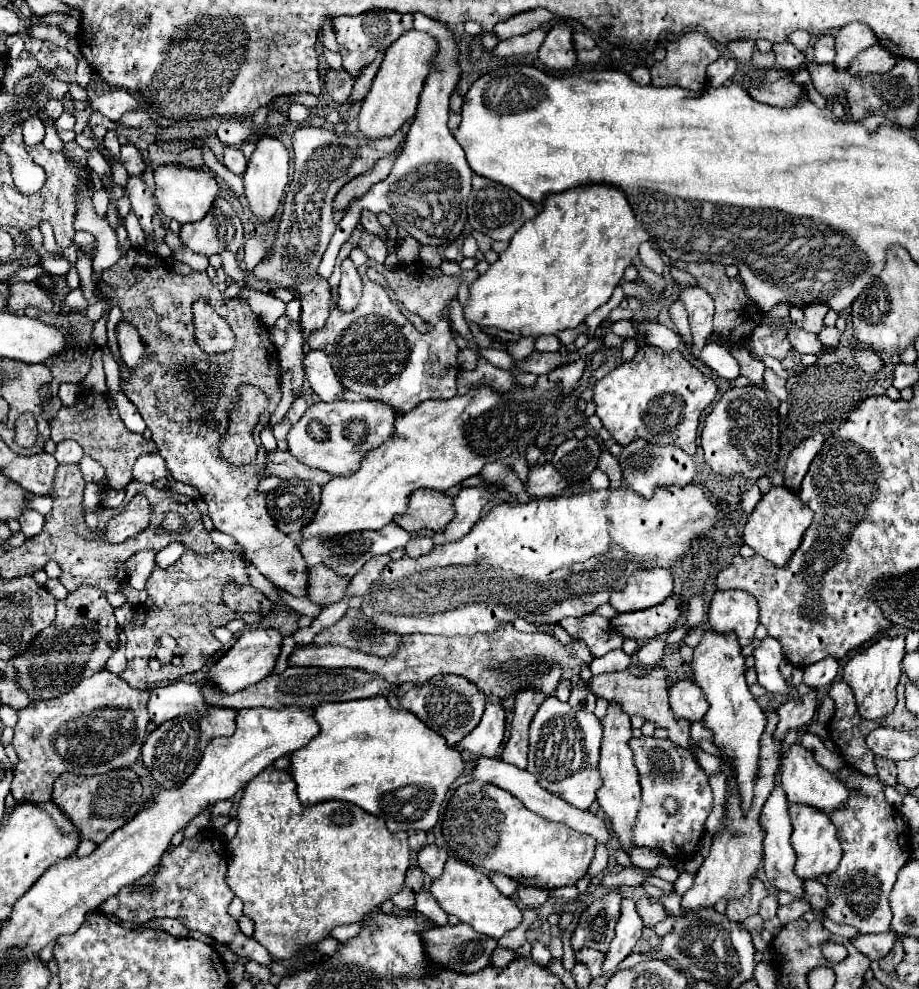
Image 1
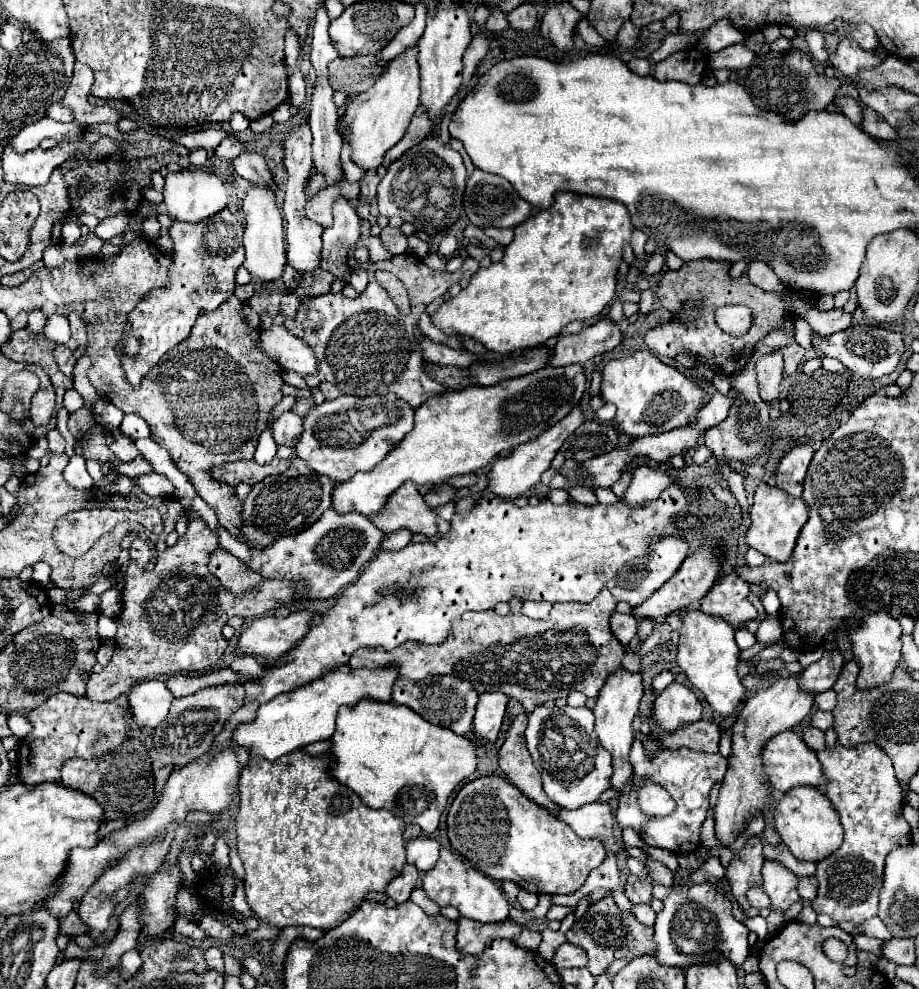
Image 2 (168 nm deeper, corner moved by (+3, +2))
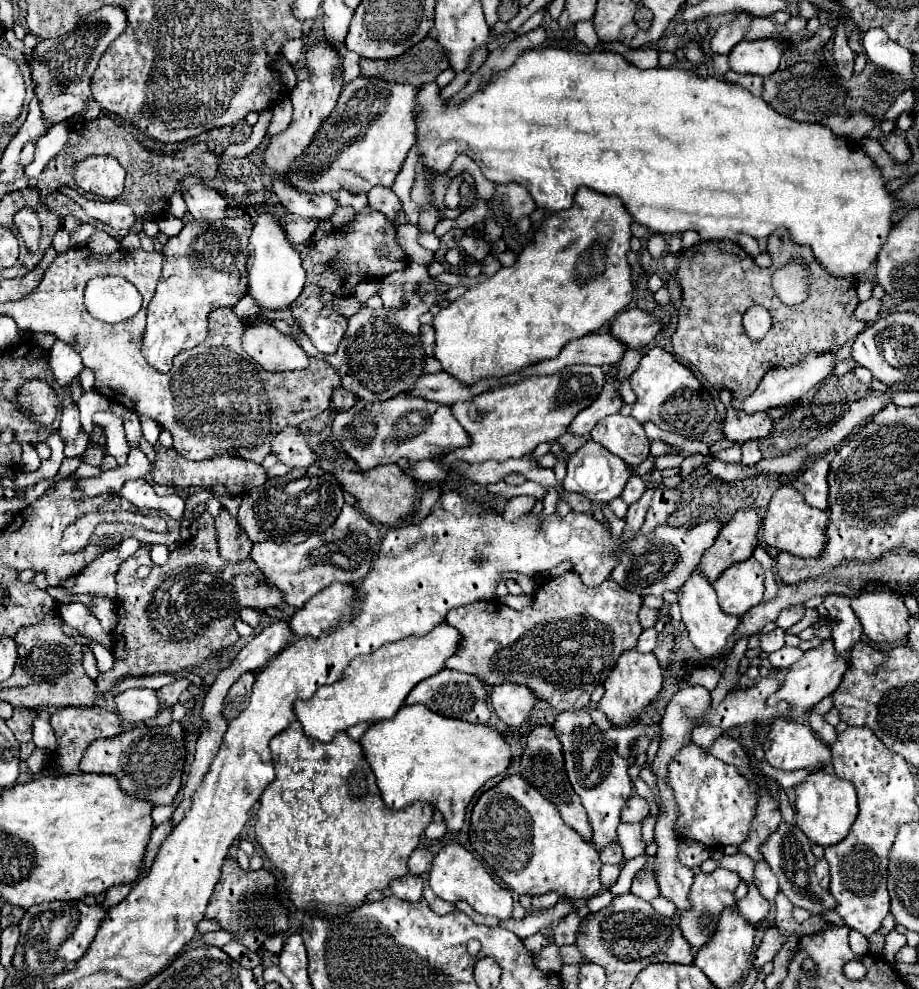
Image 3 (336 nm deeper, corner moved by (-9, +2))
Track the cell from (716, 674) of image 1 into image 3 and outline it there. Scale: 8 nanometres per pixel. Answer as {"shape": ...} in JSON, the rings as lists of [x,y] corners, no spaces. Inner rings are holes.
{"shape":[[[700,571],[692,573],[690,579],[680,587],[678,605],[680,605],[680,613],[682,613],[682,623],[686,625],[686,629],[690,633],[690,641],[700,651],[702,659],[712,661],[716,657],[716,653],[720,653],[726,647],[726,641],[736,631],[736,625],[740,619],[722,611],[722,607],[718,605],[714,587],[710,585],[710,581]]]}

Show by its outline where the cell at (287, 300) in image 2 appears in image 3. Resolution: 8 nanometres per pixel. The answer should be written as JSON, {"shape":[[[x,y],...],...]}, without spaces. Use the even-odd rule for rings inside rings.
{"shape":[[[436,281],[434,283],[422,283],[422,285],[430,285],[430,297],[428,297],[428,293],[416,293],[416,289],[408,289],[408,285],[404,285],[406,305],[402,309],[362,307],[354,317],[350,317],[348,333],[336,351],[340,355],[336,355],[336,353],[334,355],[322,355],[304,335],[300,335],[298,341],[310,357],[324,359],[324,361],[332,363],[336,369],[340,369],[344,389],[348,389],[356,397],[360,397],[364,401],[392,399],[392,397],[412,389],[416,379],[422,377],[424,349],[420,345],[420,321],[418,321],[418,317],[430,309],[428,301],[436,299],[436,303],[438,303],[438,299],[444,299],[444,295],[436,293]]]}

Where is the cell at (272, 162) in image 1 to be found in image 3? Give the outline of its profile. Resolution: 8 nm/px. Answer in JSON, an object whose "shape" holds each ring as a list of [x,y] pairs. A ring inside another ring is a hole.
{"shape":[[[262,213],[258,215],[258,221],[254,225],[254,231],[250,235],[250,243],[248,243],[250,255],[248,255],[248,293],[254,297],[254,301],[268,311],[278,311],[278,309],[286,309],[290,307],[298,295],[304,289],[304,281],[306,281],[306,271],[300,263],[300,255],[296,245],[292,245],[282,229],[282,225],[278,223],[278,219],[270,213]]]}

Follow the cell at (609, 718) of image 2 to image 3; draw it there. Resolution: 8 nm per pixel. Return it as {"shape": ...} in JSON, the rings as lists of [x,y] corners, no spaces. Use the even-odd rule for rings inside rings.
{"shape":[[[636,649],[624,651],[612,669],[608,681],[604,683],[604,697],[598,703],[598,709],[608,715],[614,727],[632,727],[636,725],[636,715],[660,693],[662,689],[662,669],[654,653],[638,653]]]}

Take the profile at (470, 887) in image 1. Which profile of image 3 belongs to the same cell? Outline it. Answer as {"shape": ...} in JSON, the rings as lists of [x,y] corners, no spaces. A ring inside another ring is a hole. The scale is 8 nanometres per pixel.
{"shape":[[[458,843],[446,845],[438,851],[438,855],[434,857],[432,867],[430,867],[428,883],[430,883],[432,891],[444,901],[452,901],[452,903],[468,901],[476,913],[490,915],[490,917],[496,917],[500,921],[512,917],[512,903],[514,903],[512,893],[508,889],[500,887],[492,879],[492,875],[486,871],[486,867],[470,851],[466,851]]]}

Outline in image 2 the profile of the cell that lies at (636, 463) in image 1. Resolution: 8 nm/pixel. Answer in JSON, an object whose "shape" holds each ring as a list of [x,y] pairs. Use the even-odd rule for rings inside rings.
{"shape":[[[642,463],[632,471],[632,483],[628,485],[622,499],[630,505],[644,505],[660,497],[668,485],[672,485],[672,477],[664,467]]]}

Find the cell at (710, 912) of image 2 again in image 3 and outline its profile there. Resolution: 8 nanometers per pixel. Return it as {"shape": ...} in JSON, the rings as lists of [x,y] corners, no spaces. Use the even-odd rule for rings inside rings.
{"shape":[[[716,869],[712,873],[698,873],[694,877],[694,885],[690,889],[690,897],[692,897],[692,909],[690,913],[682,911],[682,917],[678,921],[680,931],[684,933],[686,941],[690,945],[694,945],[694,949],[700,949],[716,931],[716,917],[720,915],[720,911],[728,905],[736,905],[734,901],[734,889],[738,887],[740,877],[734,871],[726,871],[726,869]]]}

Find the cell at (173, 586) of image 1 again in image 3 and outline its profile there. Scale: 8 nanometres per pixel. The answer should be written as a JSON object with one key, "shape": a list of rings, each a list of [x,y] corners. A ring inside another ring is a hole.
{"shape":[[[204,511],[198,519],[198,533],[184,541],[178,549],[174,549],[164,565],[154,565],[150,559],[150,551],[140,547],[130,559],[120,565],[116,573],[116,595],[118,595],[118,625],[114,629],[114,667],[108,673],[102,673],[96,679],[98,693],[110,691],[122,677],[140,677],[140,675],[154,675],[154,673],[176,673],[176,671],[190,671],[210,659],[216,651],[222,651],[234,645],[238,639],[234,631],[234,621],[240,615],[242,607],[278,607],[282,595],[276,589],[264,585],[260,571],[250,561],[248,563],[228,563],[220,557],[218,551],[218,535],[214,529],[214,517]],[[140,565],[150,567],[150,575],[140,579],[136,569]],[[190,577],[198,577],[204,583],[190,583]]]}

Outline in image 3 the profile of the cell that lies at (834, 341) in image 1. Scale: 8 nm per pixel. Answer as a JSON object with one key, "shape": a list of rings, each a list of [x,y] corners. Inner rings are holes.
{"shape":[[[870,297],[870,299],[862,301],[862,303],[858,303],[854,317],[860,319],[860,321],[866,321],[866,323],[874,323],[878,319],[878,315],[880,315],[880,307],[882,307],[882,301]]]}

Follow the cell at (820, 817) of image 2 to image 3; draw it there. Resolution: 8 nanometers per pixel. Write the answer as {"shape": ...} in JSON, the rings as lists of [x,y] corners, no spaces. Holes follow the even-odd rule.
{"shape":[[[810,773],[806,781],[796,787],[796,825],[810,837],[812,843],[828,847],[840,843],[858,815],[856,789],[836,773]]]}

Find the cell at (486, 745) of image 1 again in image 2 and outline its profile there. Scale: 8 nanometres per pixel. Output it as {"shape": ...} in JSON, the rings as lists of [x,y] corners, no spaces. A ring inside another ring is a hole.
{"shape":[[[484,693],[476,705],[474,715],[474,735],[494,743],[498,739],[498,731],[504,719],[508,697],[504,693]]]}

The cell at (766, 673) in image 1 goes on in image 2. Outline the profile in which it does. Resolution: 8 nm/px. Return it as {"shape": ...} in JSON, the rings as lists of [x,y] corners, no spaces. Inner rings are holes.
{"shape":[[[770,615],[768,619],[764,619],[756,631],[756,641],[770,645],[782,639],[782,625],[780,625],[780,617],[778,615]]]}

